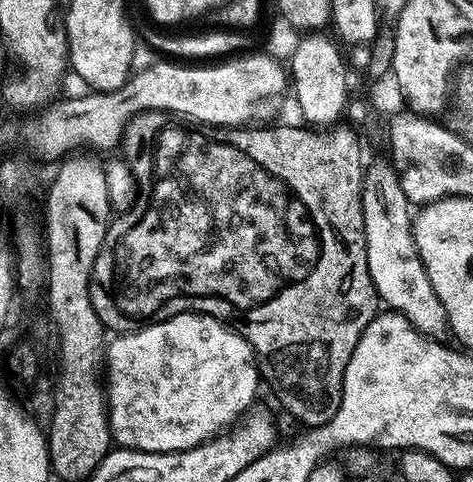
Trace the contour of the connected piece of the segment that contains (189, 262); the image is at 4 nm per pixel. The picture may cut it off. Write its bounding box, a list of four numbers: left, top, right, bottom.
[91,111,341,333]

